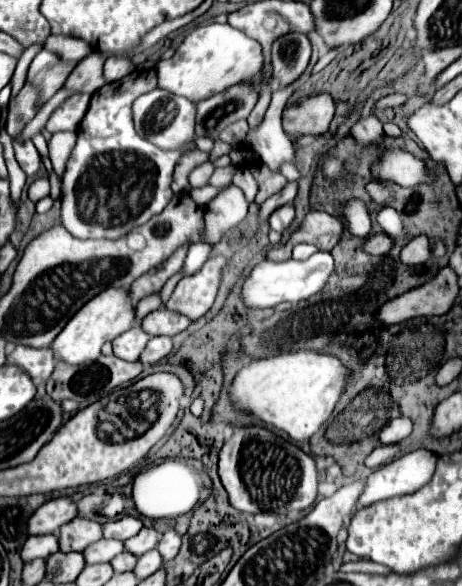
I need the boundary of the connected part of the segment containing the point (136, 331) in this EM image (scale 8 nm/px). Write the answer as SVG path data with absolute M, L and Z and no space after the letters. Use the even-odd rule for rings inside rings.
M134 325L124 335L118 335L112 341L114 355L120 357L120 359L126 359L126 361L138 361L148 339L150 339L150 335L140 325Z

